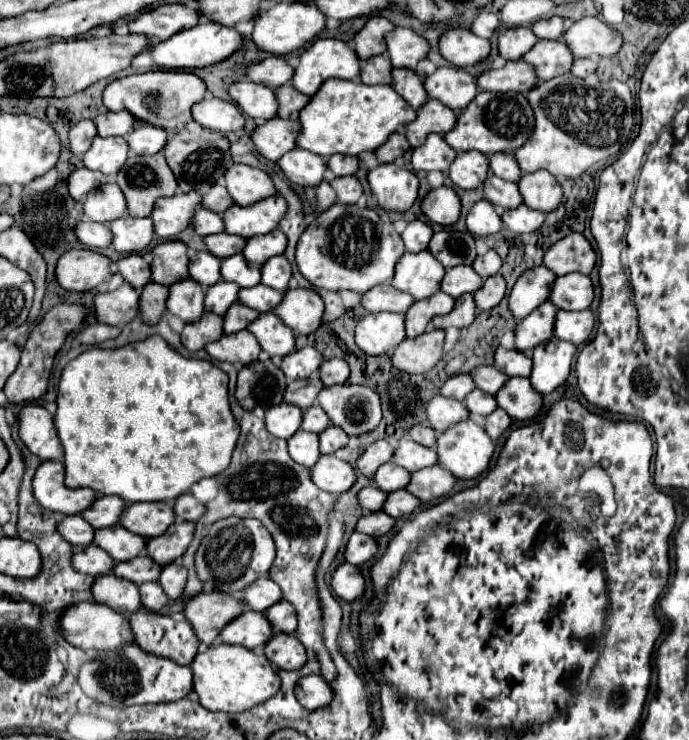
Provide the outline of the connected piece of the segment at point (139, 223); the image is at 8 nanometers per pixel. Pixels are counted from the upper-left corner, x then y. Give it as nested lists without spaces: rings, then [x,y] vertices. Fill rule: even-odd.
[[[121,217],[117,221],[109,223],[113,231],[113,247],[121,255],[141,253],[149,247],[149,243],[155,237],[153,221],[147,219],[135,219],[135,217]]]

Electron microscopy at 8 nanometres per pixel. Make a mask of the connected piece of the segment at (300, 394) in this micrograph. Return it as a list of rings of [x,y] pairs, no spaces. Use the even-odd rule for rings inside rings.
[[[309,377],[305,381],[293,381],[289,383],[287,391],[285,391],[285,401],[291,403],[291,405],[297,405],[301,409],[309,409],[317,395],[319,395],[319,389],[323,389],[323,381],[319,381],[319,377]]]

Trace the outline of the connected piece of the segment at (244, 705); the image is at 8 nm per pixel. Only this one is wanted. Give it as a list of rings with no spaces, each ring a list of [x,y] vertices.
[[[217,643],[197,653],[193,663],[193,689],[199,695],[199,701],[209,711],[223,713],[241,713],[259,703],[265,703],[281,689],[279,673],[273,671],[271,661],[265,655],[257,655],[241,645]]]

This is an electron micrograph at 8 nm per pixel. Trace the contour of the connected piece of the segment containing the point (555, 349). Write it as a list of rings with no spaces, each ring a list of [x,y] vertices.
[[[551,339],[533,349],[533,373],[531,383],[539,393],[551,393],[561,387],[569,373],[577,347],[563,339]]]

